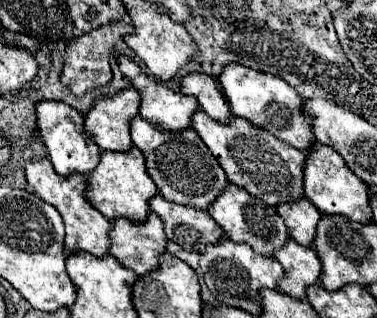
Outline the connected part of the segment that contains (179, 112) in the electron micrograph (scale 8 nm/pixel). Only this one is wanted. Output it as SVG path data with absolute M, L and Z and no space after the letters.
M117 57L119 69L125 77L129 77L129 81L133 83L133 87L141 93L141 107L139 107L139 115L153 123L159 129L165 131L183 131L187 127L191 127L191 115L195 111L199 111L199 103L191 97L191 95L183 95L177 91L171 91L169 87L165 87L163 83L159 83L157 79L153 79L151 75L147 75L135 61L131 61L129 57Z

